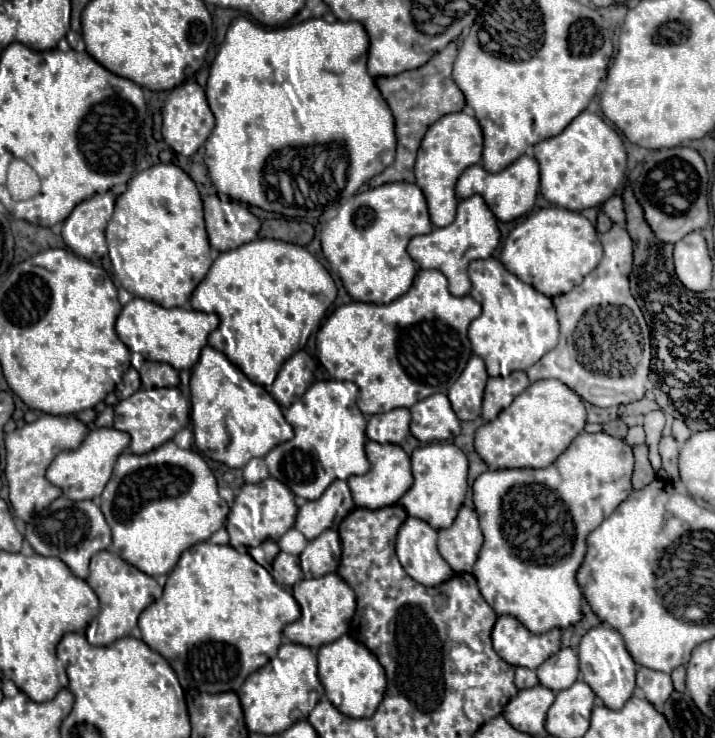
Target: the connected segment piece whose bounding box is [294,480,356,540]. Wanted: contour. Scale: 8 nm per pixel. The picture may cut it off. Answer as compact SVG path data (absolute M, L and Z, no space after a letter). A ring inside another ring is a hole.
M334 480L318 500L306 502L298 510L294 526L308 540L314 540L318 534L322 534L328 528L336 530L342 518L346 518L346 514L354 508L356 504L352 500L348 484L344 480Z

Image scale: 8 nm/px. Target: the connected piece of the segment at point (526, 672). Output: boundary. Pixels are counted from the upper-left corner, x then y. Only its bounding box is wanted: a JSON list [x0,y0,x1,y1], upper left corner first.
[514,668,538,690]

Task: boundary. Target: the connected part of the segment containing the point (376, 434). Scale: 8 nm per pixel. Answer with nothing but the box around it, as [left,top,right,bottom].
[366,408,410,444]

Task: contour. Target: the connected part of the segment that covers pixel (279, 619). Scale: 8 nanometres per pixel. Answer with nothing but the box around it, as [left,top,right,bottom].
[138,542,300,692]

